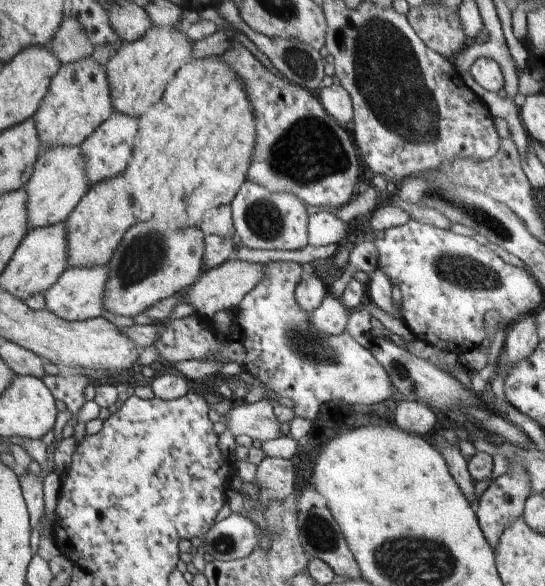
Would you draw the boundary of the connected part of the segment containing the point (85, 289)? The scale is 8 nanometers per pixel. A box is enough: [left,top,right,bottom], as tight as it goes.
[44,263,110,321]

